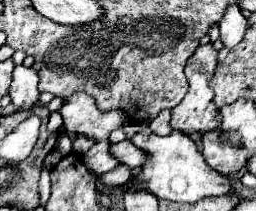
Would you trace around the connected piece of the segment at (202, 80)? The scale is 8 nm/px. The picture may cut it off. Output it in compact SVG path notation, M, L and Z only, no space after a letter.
M211 43L207 45L199 45L197 51L189 57L187 65L185 65L185 75L189 81L189 89L183 97L183 101L171 109L171 127L185 133L185 135L193 135L193 133L209 133L211 129L221 127L221 115L219 109L213 103L213 91L209 87L209 81L215 73L217 67L217 51L213 49Z

